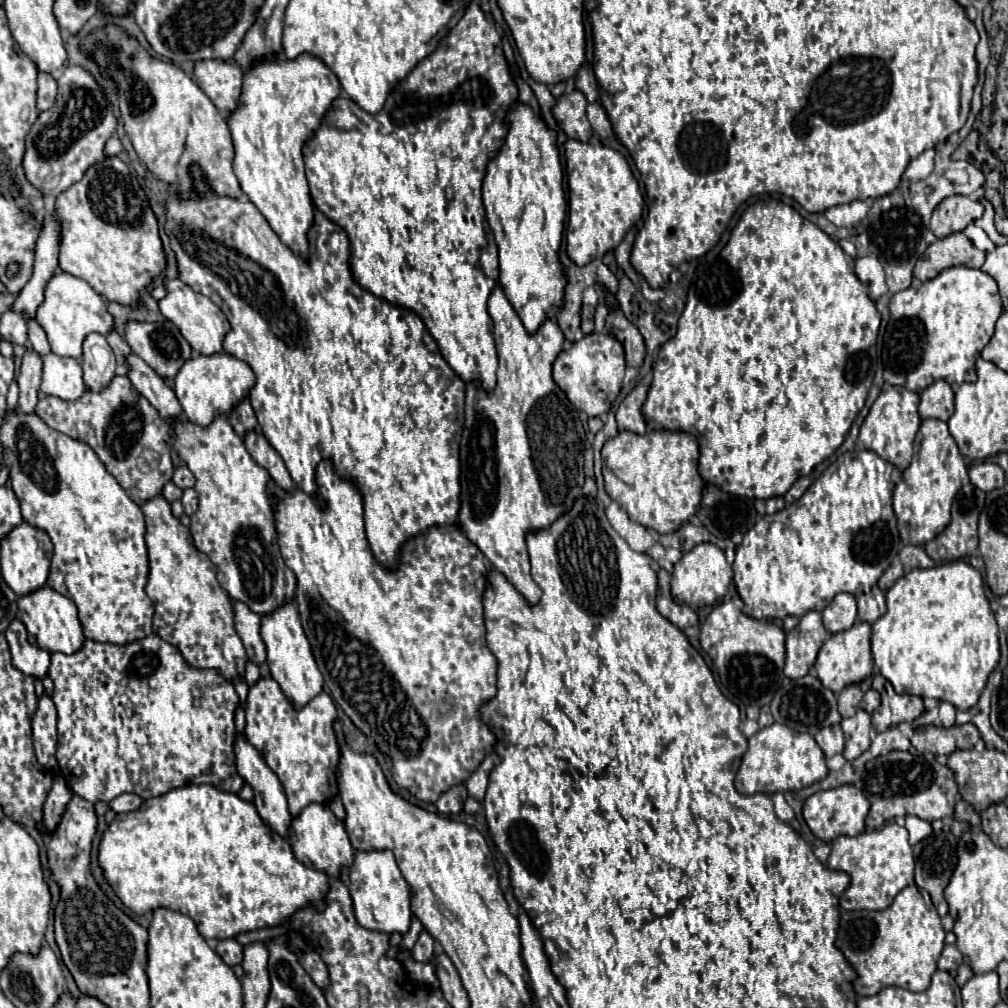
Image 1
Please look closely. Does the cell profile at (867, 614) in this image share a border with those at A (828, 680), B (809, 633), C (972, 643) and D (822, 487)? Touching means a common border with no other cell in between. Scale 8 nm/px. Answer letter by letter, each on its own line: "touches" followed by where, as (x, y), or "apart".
A: touches (864, 621)
B: apart
C: touches (885, 610)
D: touches (867, 592)

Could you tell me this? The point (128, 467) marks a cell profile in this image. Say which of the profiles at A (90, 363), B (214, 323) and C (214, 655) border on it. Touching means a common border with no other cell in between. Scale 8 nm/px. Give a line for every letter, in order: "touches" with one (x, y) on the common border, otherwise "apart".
A: touches (102, 387)
B: apart
C: touches (151, 497)

